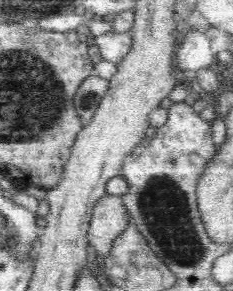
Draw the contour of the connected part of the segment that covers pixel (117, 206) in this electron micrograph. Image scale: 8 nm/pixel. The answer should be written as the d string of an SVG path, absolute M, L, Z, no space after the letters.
M108 194L96 202L87 239L99 260L111 253L115 238L118 238L127 227L128 218L127 211L121 206L121 201L114 195Z

